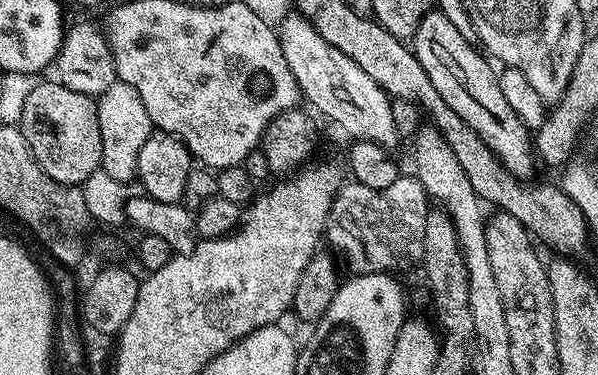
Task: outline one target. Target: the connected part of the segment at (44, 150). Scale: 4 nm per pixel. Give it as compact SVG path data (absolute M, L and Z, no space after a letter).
M58 82L36 83L26 98L17 127L23 133L27 145L31 147L35 161L43 167L45 174L49 174L49 178L53 178L58 184L83 186L95 171L100 171L103 159L98 109L96 97L69 90Z

